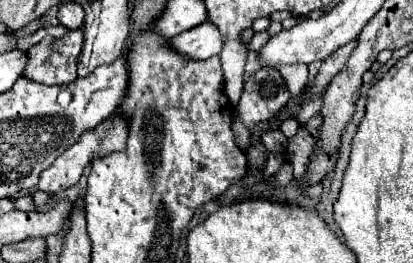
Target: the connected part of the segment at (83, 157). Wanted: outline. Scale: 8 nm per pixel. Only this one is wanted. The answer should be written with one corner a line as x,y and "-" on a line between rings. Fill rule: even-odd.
120,117
104,119
94,131
84,133
76,145
68,147
48,169
42,171
36,189
38,191
48,191
48,193
60,193
60,191
72,187
74,183
78,183
78,179
80,179
82,171
86,169
86,165
92,163
94,155
106,155
110,151
120,151
122,147
126,147
126,137
128,137
128,121
124,121

